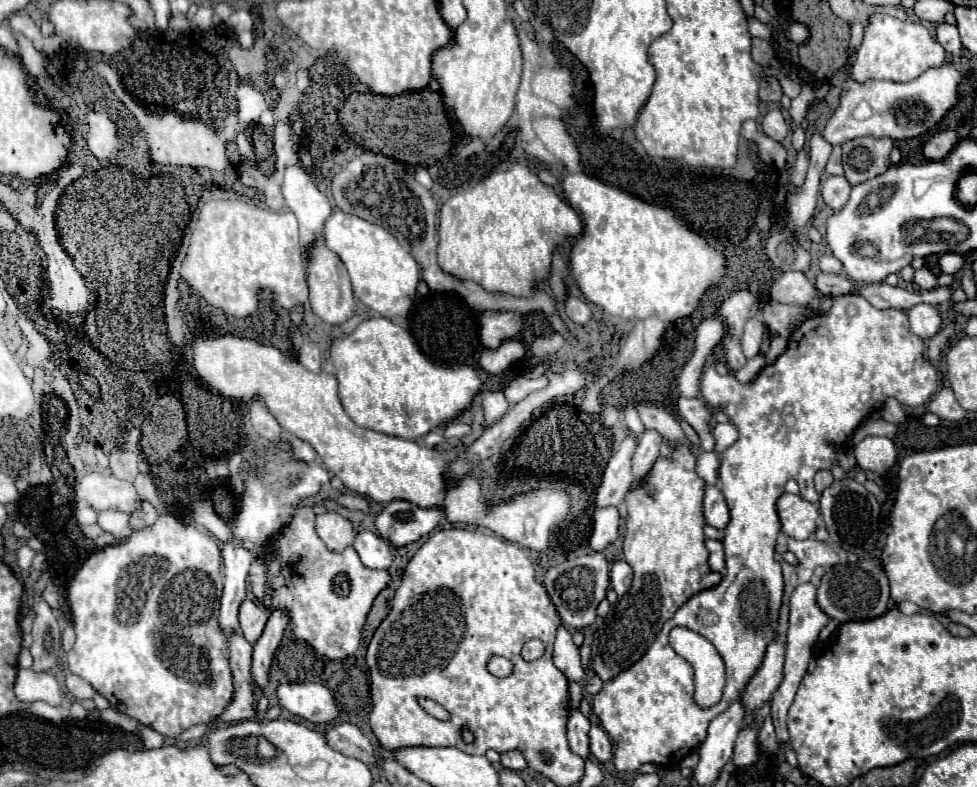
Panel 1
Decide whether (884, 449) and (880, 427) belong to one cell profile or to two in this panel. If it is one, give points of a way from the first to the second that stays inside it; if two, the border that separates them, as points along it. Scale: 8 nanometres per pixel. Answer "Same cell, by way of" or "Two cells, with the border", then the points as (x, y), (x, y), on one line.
Two cells, with the border (852, 447), (862, 441), (862, 439), (870, 436), (888, 437), (893, 440)

